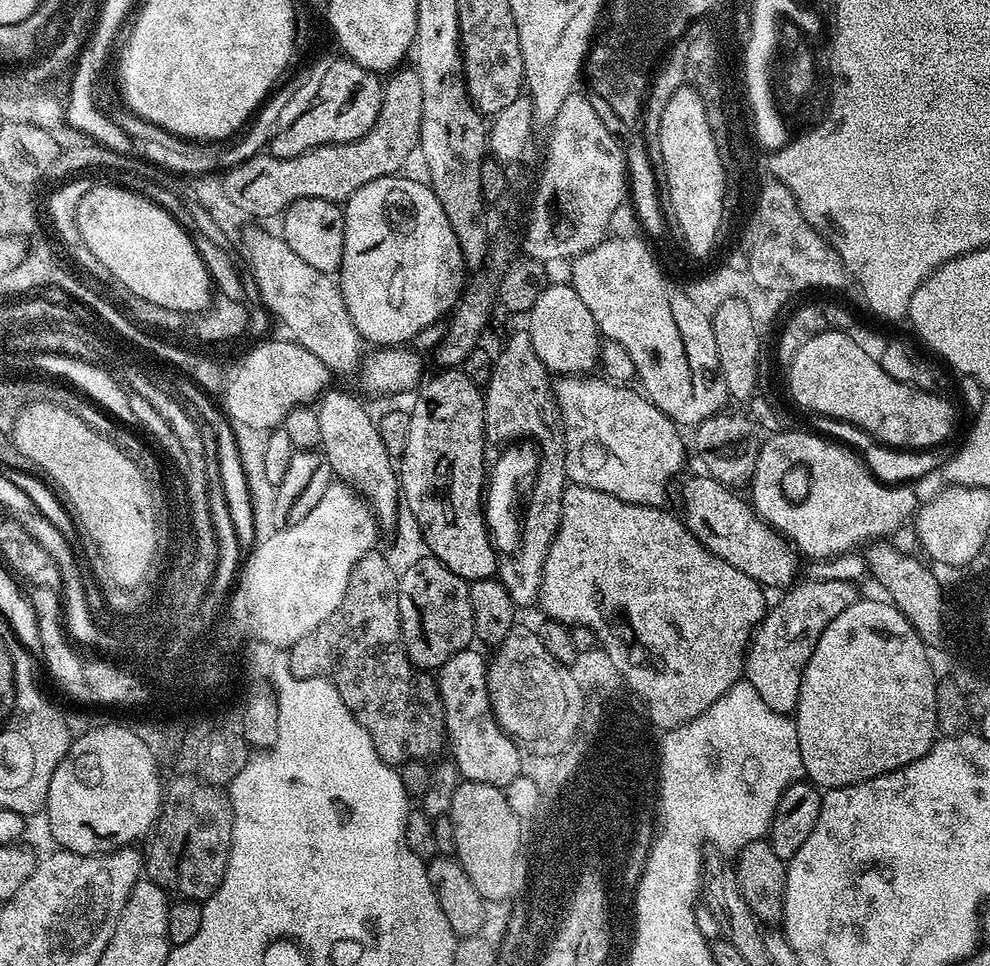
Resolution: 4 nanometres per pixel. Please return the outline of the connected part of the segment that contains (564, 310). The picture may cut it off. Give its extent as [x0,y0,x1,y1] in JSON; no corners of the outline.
[526,283,602,376]

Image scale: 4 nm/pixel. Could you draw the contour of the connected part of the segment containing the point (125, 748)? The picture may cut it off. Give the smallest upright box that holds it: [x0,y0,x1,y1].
[48,724,162,856]

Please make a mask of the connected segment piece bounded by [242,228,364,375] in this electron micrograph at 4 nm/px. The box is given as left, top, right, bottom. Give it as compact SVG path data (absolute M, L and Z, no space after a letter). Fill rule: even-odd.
M248 228L242 234L242 242L248 252L248 258L252 264L253 270L250 270L250 272L253 281L256 283L256 288L260 295L261 305L264 308L266 306L286 326L287 330L290 331L287 333L289 333L289 335L293 338L293 340L296 341L296 343L300 344L304 349L310 350L310 352L314 354L315 357L320 358L323 364L328 368L331 368L335 373L338 373L339 375L340 373L355 373L364 358L364 353L362 354L361 352L362 347L364 347L364 341L358 334L357 327L354 326L351 318L349 317L349 311L346 310L345 299L342 298L339 283L329 273L316 270L314 266L307 265L307 263L298 256L298 254L294 253L294 250L291 250L290 246L286 245L284 238L277 233L276 235L274 235L260 228Z

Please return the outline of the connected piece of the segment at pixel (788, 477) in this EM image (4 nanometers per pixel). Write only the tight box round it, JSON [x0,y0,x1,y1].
[750,431,918,562]

